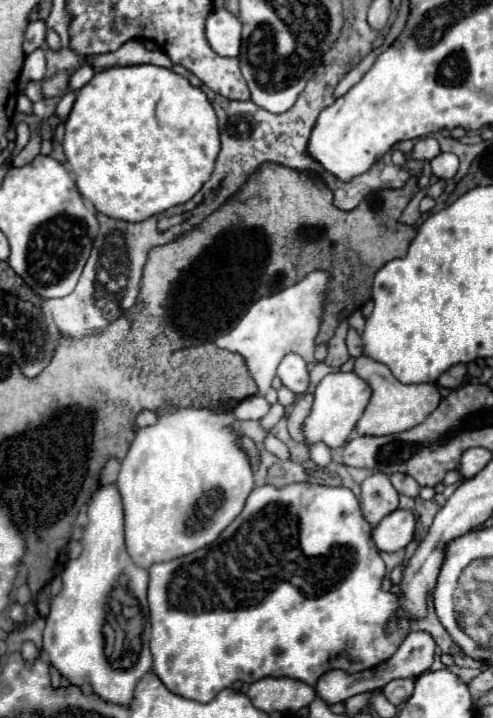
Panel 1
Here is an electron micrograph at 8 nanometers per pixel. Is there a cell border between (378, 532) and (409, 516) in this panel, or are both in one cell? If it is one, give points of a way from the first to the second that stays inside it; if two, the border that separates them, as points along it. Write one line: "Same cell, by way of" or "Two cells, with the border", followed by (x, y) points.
Same cell, by way of (405, 527)

